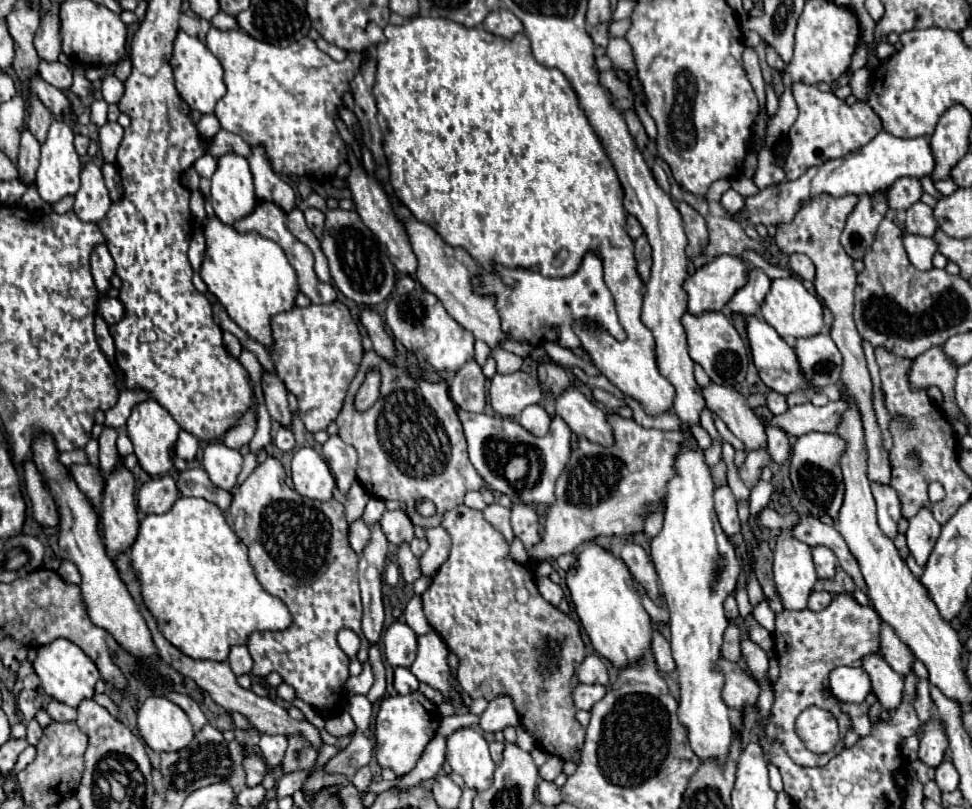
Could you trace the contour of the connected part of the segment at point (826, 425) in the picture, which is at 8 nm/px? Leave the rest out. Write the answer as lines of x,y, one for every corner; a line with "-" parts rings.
839,399
839,401
829,401
825,407
815,407
811,403
795,405
787,413
777,415
771,419
771,425
781,427
785,433
801,437
811,431
821,431
821,433
835,433
837,423
841,421
841,415
847,411
849,403

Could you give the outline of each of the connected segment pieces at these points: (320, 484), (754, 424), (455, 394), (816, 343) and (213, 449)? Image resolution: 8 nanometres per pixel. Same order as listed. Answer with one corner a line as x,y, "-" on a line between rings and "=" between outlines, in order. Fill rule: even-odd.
301,447
293,455
291,477
299,495
317,501
329,501
333,497
335,479
331,475
331,469
313,447
=
717,383
699,387
699,393
703,395
707,409
711,409
713,413
721,413
721,419
727,423
731,433
739,437
749,451
767,447
763,421
747,405
747,397
743,393
739,393
735,387
=
477,361
465,363
453,375
451,397
465,411
481,413
485,409
485,377
483,377
=
813,335
797,339
795,353
801,363
801,371
813,379
817,387
825,387
839,381
843,357
829,335
=
209,443
203,451
203,469
209,479
221,489
233,489
243,467
243,455
223,443

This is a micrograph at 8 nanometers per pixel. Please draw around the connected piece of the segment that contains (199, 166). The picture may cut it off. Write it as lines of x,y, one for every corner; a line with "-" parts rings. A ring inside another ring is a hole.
205,153
201,159
197,159
197,163
195,163
193,167
195,167
195,171
197,171
201,177
207,177
207,179
211,179
213,171
217,169
217,159

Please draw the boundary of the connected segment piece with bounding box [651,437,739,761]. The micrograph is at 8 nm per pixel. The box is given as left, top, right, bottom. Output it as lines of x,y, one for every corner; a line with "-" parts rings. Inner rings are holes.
695,439
687,445
683,445
683,451
677,455
677,475
667,485
667,509
665,509
665,523
657,537
651,541
651,559
655,563
661,593
667,601
669,613
671,613
671,649
673,659
677,663
677,681
681,687
679,697
679,709
677,717
687,729
687,741
693,749
693,753
699,759
719,759
725,761
729,753
729,745
733,739
733,729
729,723
729,707
721,699
723,689
723,675
715,671
715,661
719,659
719,651
723,645
723,633
729,625
727,617
723,615
723,601
729,593
735,591
737,575
739,575
739,561
735,557
735,549
729,543
727,535
721,531
721,525
717,521
715,509
713,509
713,479
711,471
703,461
703,453
699,451

